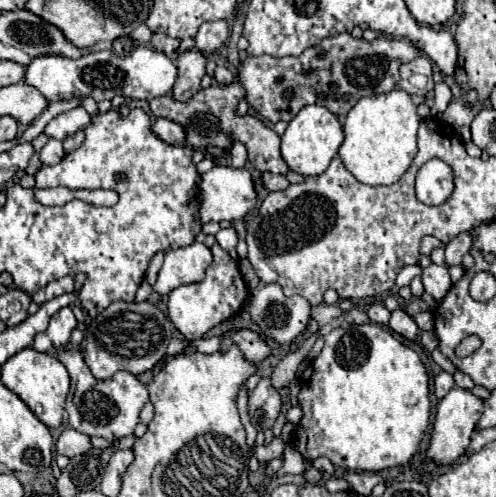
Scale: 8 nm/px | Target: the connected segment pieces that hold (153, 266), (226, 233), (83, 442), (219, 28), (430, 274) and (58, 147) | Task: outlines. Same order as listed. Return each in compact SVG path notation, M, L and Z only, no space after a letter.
M158 252L150 261L146 272L146 278L151 286L153 286L156 282L158 272L164 261L164 257L165 252Z
M234 228L220 230L220 232L216 234L216 240L218 240L218 244L222 246L222 250L226 250L226 252L228 252L228 256L230 256L234 262L238 262L238 260L240 260L240 258L238 258L238 254L236 254L238 236L236 236L236 230L234 230Z
M72 428L64 430L64 432L60 434L58 442L56 442L56 452L58 452L58 454L64 454L64 456L68 456L68 458L74 458L76 454L84 454L84 452L88 452L90 448L92 448L90 438L88 438L86 434L82 434L82 432L72 430Z
M214 20L214 22L204 22L196 34L196 48L204 54L216 52L230 36L228 22L226 20Z
M430 264L428 268L422 268L422 282L424 282L424 290L436 302L440 302L446 296L446 292L450 290L450 286L452 286L448 268L446 266L438 266L438 264Z
M48 140L48 144L42 148L40 152L40 160L42 164L50 166L50 164L58 164L64 158L64 150L62 150L62 142L60 140Z

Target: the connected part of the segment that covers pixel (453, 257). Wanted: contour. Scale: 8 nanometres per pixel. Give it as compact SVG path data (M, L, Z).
M462 232L460 236L452 238L448 244L446 244L446 266L454 266L454 264L460 264L462 262L462 256L470 250L470 234L468 232Z

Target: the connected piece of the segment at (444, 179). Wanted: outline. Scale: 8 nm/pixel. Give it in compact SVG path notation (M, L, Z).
M428 160L416 174L416 198L422 204L428 206L438 206L444 200L448 200L448 196L452 196L452 188L454 188L454 176L452 176L452 168L448 168L448 164L444 164L442 160Z

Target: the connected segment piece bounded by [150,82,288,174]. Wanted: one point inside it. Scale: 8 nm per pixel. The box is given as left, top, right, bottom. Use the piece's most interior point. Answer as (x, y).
(209, 118)

